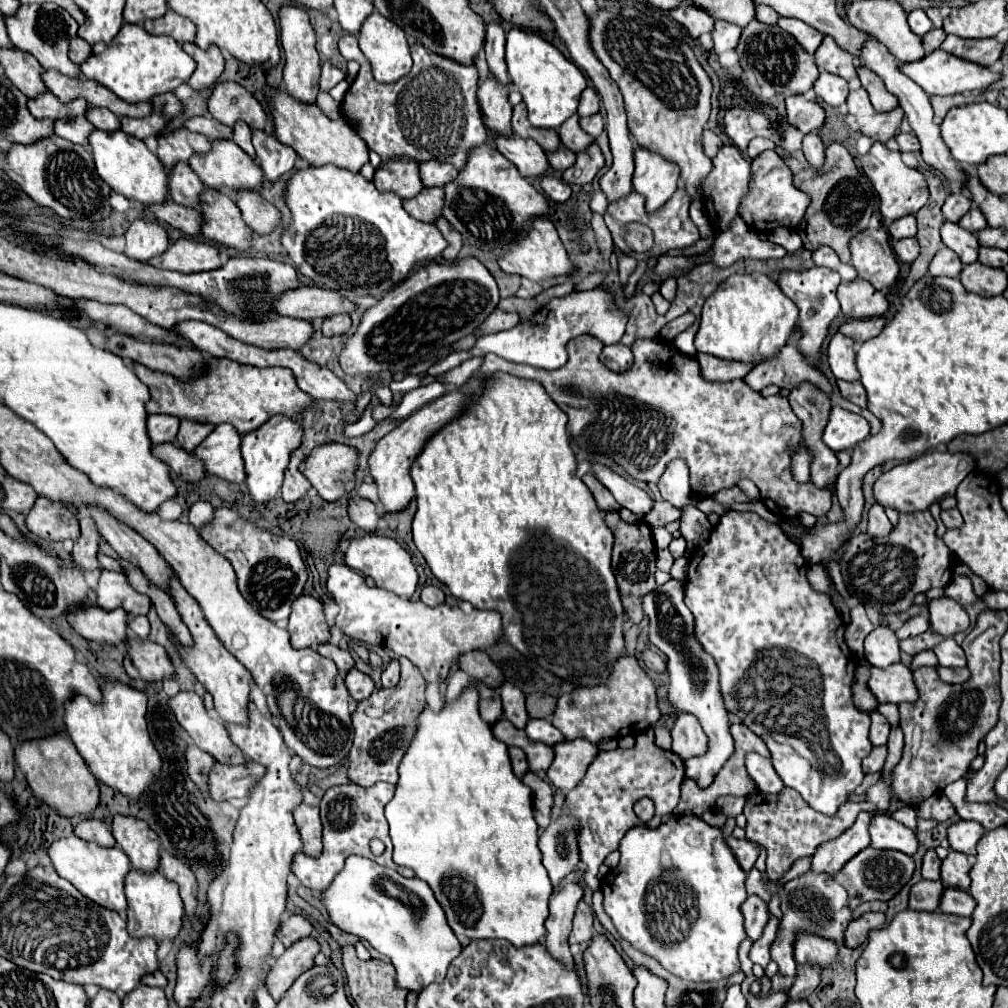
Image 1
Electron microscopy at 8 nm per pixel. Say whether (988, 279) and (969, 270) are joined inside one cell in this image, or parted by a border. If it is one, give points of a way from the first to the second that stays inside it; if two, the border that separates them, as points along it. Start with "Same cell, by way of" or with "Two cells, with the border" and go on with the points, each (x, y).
Same cell, by way of (978, 276)

